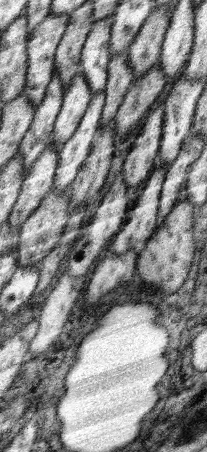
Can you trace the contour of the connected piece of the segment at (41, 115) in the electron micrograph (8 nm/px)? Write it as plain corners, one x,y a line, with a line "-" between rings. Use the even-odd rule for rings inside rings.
55,70
43,101
36,107
30,130
23,136
18,149
25,174
41,152
52,143
53,128
62,106
63,96
61,80

